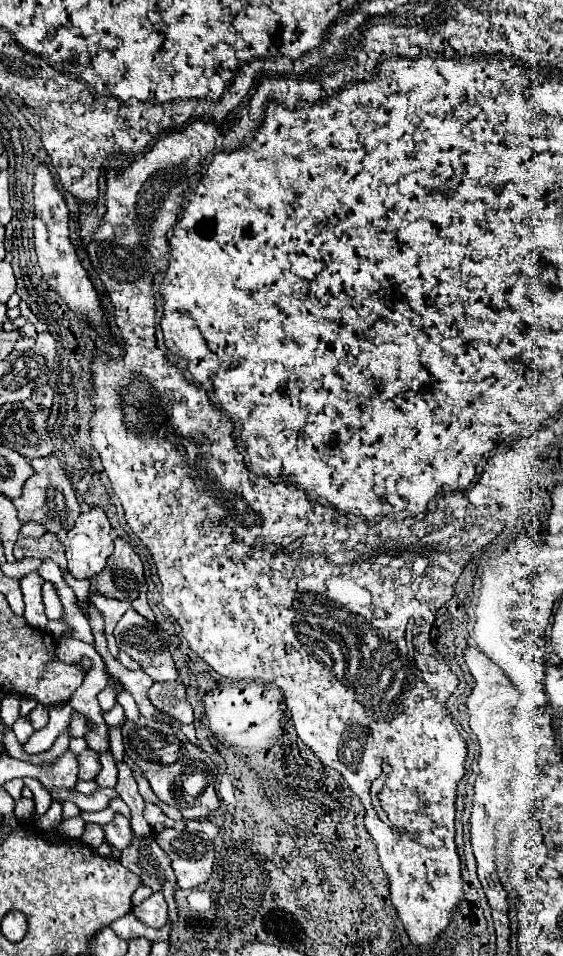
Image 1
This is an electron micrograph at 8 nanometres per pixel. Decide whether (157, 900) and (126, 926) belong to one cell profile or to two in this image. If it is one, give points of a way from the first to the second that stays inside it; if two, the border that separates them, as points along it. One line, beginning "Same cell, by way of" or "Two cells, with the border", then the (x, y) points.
Two cells, with the border (132, 911), (137, 916), (138, 920), (146, 923), (147, 927), (162, 929), (163, 927), (169, 925)

